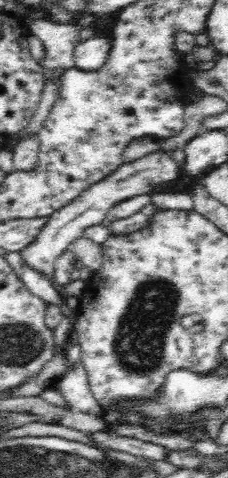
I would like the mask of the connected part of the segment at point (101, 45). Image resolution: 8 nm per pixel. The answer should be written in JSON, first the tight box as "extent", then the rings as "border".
{"extent":[75,28,112,71],"border":[[[101,28],[98,36],[78,43],[75,47],[75,67],[80,71],[98,71],[108,59],[112,38],[108,28]]]}

